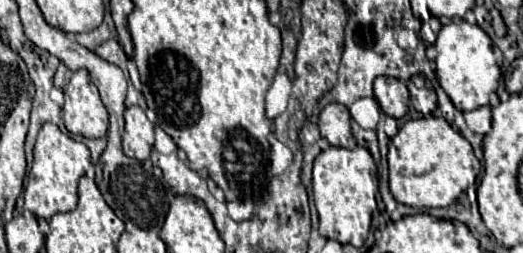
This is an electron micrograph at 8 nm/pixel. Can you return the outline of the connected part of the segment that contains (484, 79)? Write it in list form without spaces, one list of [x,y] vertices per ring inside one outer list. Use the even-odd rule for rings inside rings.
[[[455,20],[441,28],[441,32],[437,34],[435,48],[439,52],[439,56],[435,58],[437,80],[447,92],[447,96],[453,100],[455,108],[467,112],[489,104],[489,94],[497,90],[497,84],[501,80],[500,66],[503,63],[503,55],[491,42],[491,38],[477,24]]]

